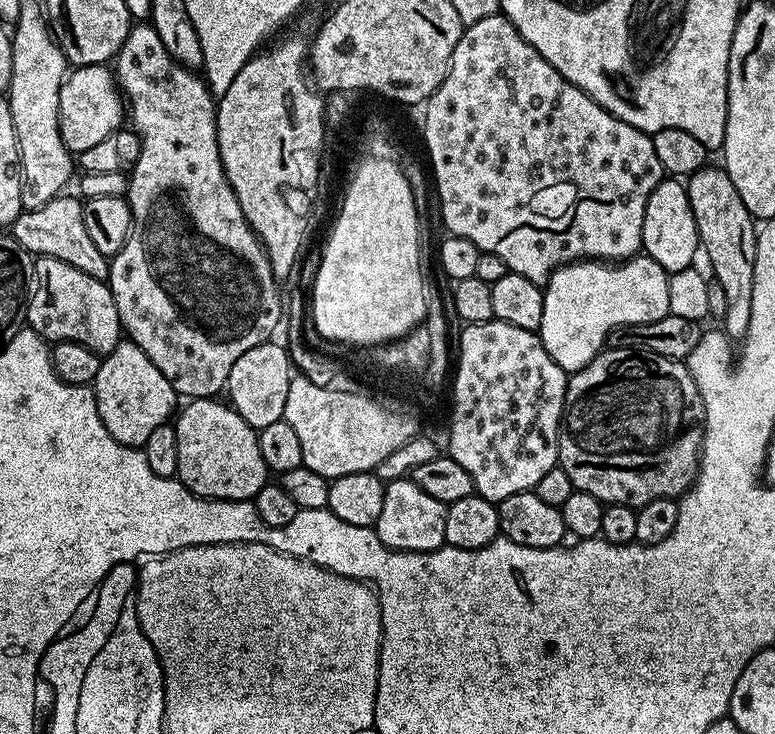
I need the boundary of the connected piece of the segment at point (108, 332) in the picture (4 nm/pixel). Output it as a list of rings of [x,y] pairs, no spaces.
[[[41,256],[36,260],[36,286],[32,289],[32,299],[28,302],[27,327],[32,328],[49,342],[78,342],[90,350],[101,354],[112,352],[120,345],[122,329],[118,318],[118,306],[114,306],[112,291],[105,281],[92,278],[82,270],[68,265],[58,258]]]

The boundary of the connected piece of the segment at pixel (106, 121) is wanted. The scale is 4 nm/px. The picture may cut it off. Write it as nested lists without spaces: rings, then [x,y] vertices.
[[[82,64],[69,71],[60,91],[60,133],[69,152],[89,150],[119,129],[125,120],[126,100],[108,64]]]

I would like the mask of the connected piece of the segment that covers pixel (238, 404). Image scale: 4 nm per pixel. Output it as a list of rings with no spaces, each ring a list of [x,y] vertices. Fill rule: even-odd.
[[[276,343],[259,344],[254,346],[254,350],[246,350],[246,354],[242,354],[238,362],[234,362],[226,385],[226,396],[231,408],[251,428],[257,430],[270,426],[270,422],[283,420],[286,410],[286,390],[290,390],[290,382],[294,375],[287,347],[283,343]]]

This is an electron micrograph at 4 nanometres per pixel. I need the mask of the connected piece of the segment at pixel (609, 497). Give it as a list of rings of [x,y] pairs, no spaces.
[[[608,346],[582,370],[569,375],[558,464],[570,474],[575,491],[594,494],[605,506],[625,504],[635,509],[658,498],[679,498],[696,481],[703,443],[704,403],[687,363],[653,352]]]

